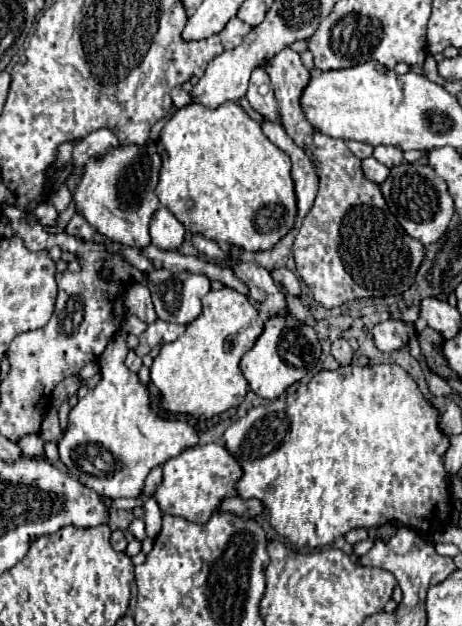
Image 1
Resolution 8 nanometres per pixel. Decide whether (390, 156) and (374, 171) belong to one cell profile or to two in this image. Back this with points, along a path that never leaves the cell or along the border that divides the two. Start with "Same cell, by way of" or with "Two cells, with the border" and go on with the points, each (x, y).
Two cells, with the border (372, 156), (375, 157), (375, 159), (377, 159), (379, 163), (382, 163), (383, 165), (386, 165), (388, 168), (390, 168)

